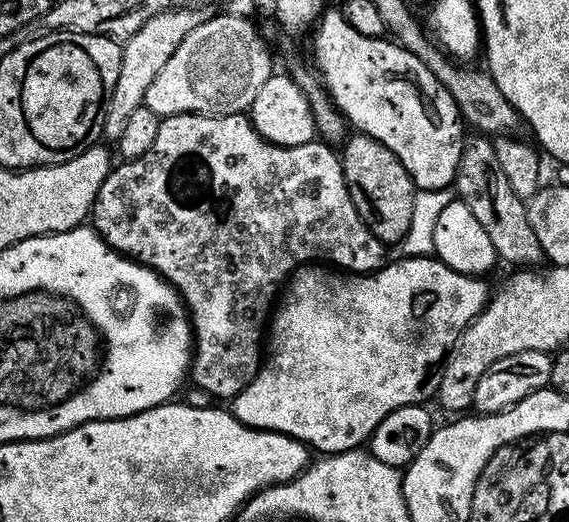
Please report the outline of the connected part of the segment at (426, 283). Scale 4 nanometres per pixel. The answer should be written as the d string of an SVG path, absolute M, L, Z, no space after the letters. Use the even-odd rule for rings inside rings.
M406 255L401 259L403 261L392 262L391 260L383 264L381 269L375 269L373 273L365 275L347 275L337 268L327 267L322 263L307 263L298 266L289 278L273 310L272 320L268 325L268 352L265 354L262 368L252 379L252 383L248 383L244 391L240 391L232 398L232 405L234 405L232 412L235 419L256 429L286 433L289 437L295 437L301 441L311 450L319 449L319 454L329 455L365 446L380 422L401 405L429 402L429 397L431 400L438 392L438 377L434 375L430 377L430 372L434 368L437 370L445 362L458 336L466 330L467 325L474 320L474 316L485 307L488 300L488 288L486 289L485 280L482 277L466 277L462 273L452 271L444 262L433 256L411 257Z

